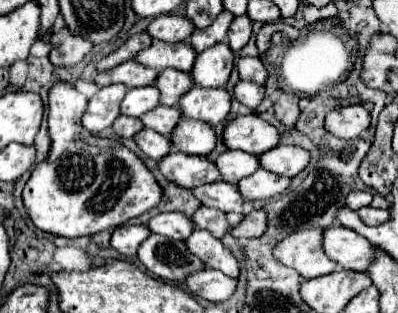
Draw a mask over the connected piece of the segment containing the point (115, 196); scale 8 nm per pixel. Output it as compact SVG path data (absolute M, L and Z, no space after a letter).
M60 80L52 84L48 92L48 128L50 128L52 148L48 158L34 166L30 180L26 182L22 190L24 206L28 210L32 224L38 230L54 234L54 236L66 236L66 238L92 236L102 230L116 228L128 222L130 218L136 218L142 212L154 208L162 198L162 188L158 186L150 170L142 164L142 160L134 152L130 152L118 140L100 138L82 128L80 118L86 110L86 102L88 98L80 94L72 84L60 82Z

